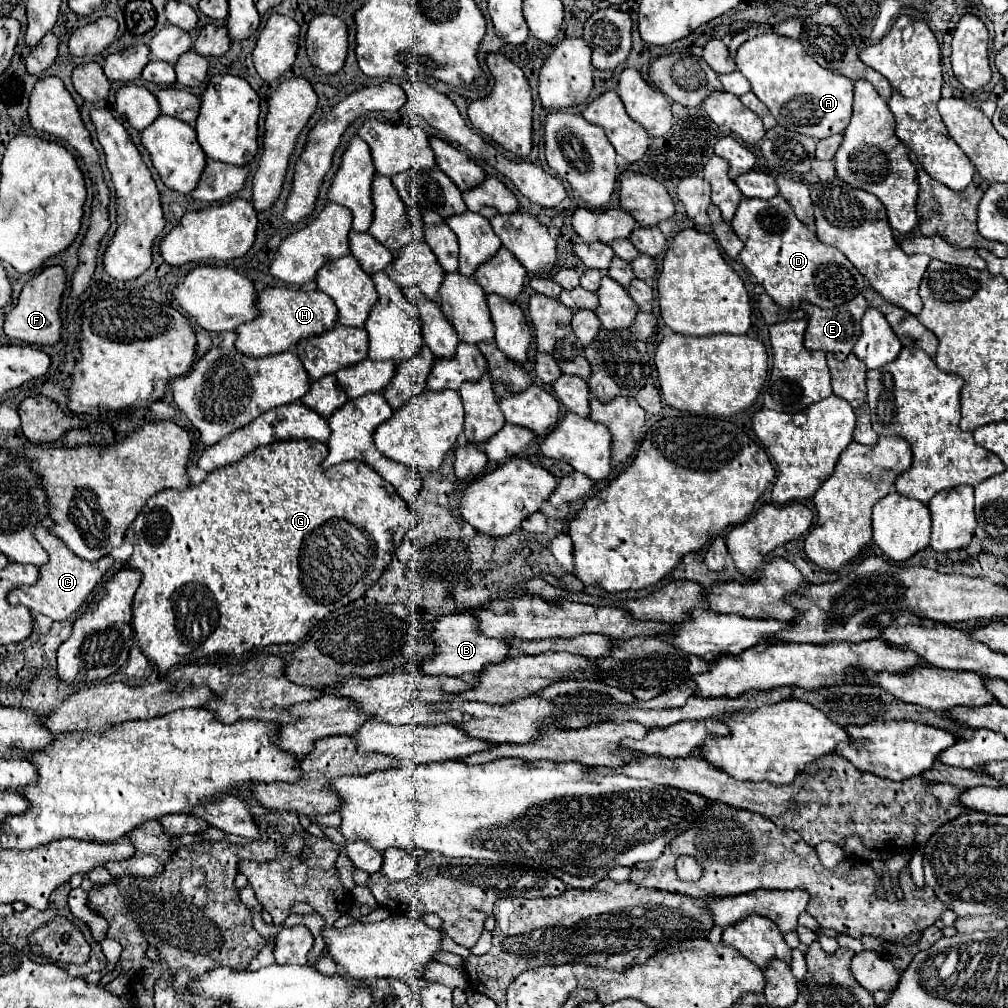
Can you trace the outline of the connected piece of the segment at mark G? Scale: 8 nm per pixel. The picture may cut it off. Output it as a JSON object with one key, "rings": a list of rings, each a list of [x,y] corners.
{"rings":[[[275,441],[273,445],[265,445],[255,449],[251,455],[241,459],[235,465],[215,469],[207,475],[207,479],[199,485],[189,485],[185,489],[163,489],[155,493],[147,505],[139,511],[135,525],[131,525],[125,533],[125,541],[133,545],[133,555],[127,561],[129,567],[141,573],[141,585],[133,597],[133,629],[137,633],[137,643],[141,653],[149,659],[151,665],[165,675],[177,659],[203,659],[215,655],[227,655],[241,659],[245,653],[277,645],[277,643],[297,643],[301,641],[327,613],[345,607],[347,603],[365,595],[365,591],[377,583],[385,567],[391,563],[401,539],[409,527],[413,527],[413,513],[407,503],[399,497],[399,493],[383,481],[371,467],[365,463],[341,463],[337,467],[323,469],[321,462],[327,456],[328,448],[319,441]]]}

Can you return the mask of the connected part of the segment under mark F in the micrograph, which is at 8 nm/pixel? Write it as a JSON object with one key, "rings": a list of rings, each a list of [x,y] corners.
{"rings":[[[55,265],[55,267],[45,267],[39,275],[35,275],[31,281],[25,283],[17,305],[11,309],[11,313],[5,317],[5,333],[11,339],[19,339],[29,345],[55,345],[61,339],[61,297],[67,285],[67,275],[65,269]]]}

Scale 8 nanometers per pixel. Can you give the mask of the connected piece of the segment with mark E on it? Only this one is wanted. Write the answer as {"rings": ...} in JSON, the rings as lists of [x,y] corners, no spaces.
{"rings":[[[857,295],[853,301],[843,303],[841,307],[833,307],[833,309],[821,309],[815,307],[811,303],[803,303],[803,309],[809,315],[809,325],[805,331],[805,347],[807,349],[819,349],[825,353],[833,353],[839,361],[847,359],[847,355],[851,353],[851,349],[855,347],[859,333],[861,333],[861,317],[867,311],[867,301],[863,295]]]}

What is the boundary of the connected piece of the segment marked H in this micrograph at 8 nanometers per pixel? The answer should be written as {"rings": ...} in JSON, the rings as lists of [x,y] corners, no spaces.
{"rings":[[[269,287],[257,295],[261,315],[237,329],[235,347],[253,359],[285,353],[307,337],[331,331],[337,323],[337,309],[333,299],[323,291],[301,291],[293,287]]]}

